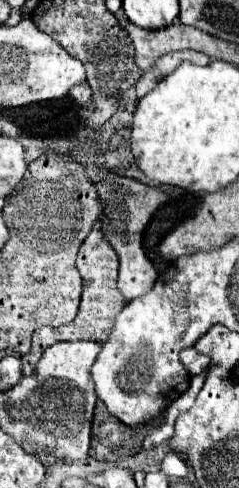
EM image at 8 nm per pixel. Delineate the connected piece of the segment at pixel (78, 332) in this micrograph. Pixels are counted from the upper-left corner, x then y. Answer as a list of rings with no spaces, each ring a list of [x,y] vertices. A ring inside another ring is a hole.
[[[101,218],[95,222],[93,230],[89,232],[89,236],[85,238],[85,242],[79,248],[79,256],[77,256],[77,268],[83,276],[83,298],[81,298],[81,308],[79,314],[73,322],[59,326],[59,328],[39,328],[33,334],[33,346],[31,352],[25,356],[19,356],[21,360],[21,372],[23,376],[29,376],[35,370],[35,364],[39,362],[41,354],[45,348],[53,346],[55,342],[61,340],[93,340],[93,342],[105,342],[113,330],[115,318],[117,314],[123,310],[123,306],[127,304],[123,294],[117,290],[117,268],[119,268],[119,260],[117,260],[117,252],[113,250],[113,246],[105,240],[105,234],[101,230]]]

